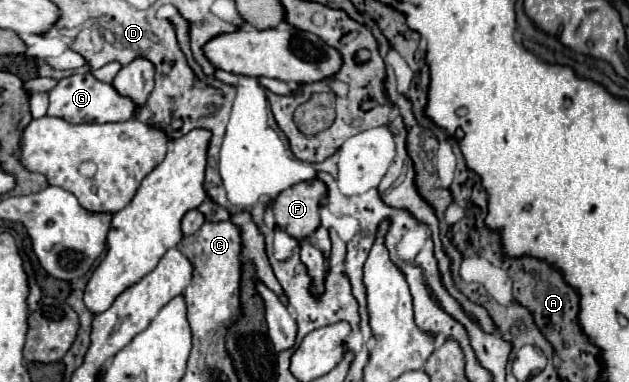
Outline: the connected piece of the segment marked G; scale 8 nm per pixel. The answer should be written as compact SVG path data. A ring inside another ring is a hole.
M90 72L86 74L74 74L68 78L62 78L56 88L50 92L50 108L48 114L62 118L70 124L84 124L84 122L126 122L134 118L138 112L138 106L132 98L126 98L114 90L112 84L96 80Z

